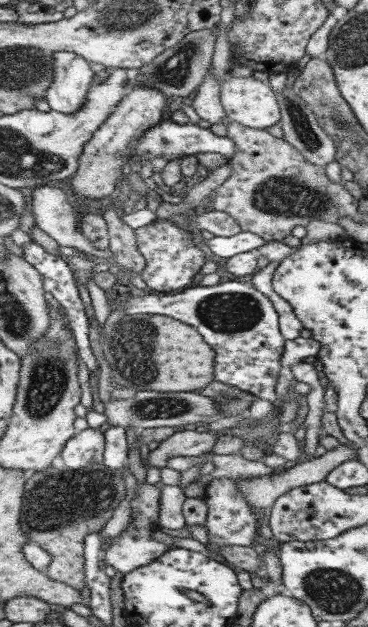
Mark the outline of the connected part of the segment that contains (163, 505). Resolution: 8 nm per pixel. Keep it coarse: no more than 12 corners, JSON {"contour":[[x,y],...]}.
{"contour":[[165,485],[160,490],[159,528],[180,529],[183,491]]}

